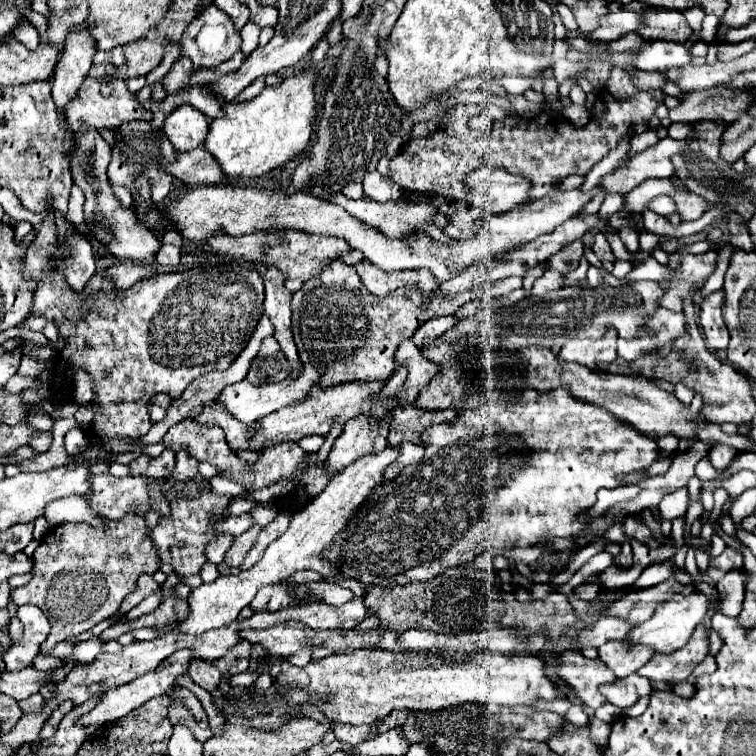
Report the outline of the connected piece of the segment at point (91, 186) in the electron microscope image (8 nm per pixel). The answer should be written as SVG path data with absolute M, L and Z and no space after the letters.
M74 137L74 149L70 149L70 173L78 187L82 187L86 195L84 203L84 221L88 227L88 233L98 239L110 255L118 259L130 259L138 261L140 265L152 265L156 261L156 253L160 249L160 239L146 229L132 209L122 207L122 203L112 193L108 179L106 179L106 165L110 163L110 147L108 143L98 137Z

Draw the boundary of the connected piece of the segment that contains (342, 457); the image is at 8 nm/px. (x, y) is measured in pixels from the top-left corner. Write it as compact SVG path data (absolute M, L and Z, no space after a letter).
M392 411L378 419L376 427L370 427L370 417L372 415L362 415L356 417L354 421L348 421L344 425L342 435L334 441L332 451L326 459L326 471L330 477L338 475L342 469L346 469L348 465L352 465L354 461L358 461L360 457L368 455L368 453L380 453L382 449L386 449L388 441L388 417L392 415Z

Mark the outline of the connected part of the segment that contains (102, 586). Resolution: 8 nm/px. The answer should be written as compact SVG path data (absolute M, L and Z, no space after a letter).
M126 513L120 521L108 521L104 519L104 527L94 529L92 525L86 523L62 523L58 527L52 527L44 539L40 541L40 547L34 551L34 573L32 579L24 585L12 591L12 599L16 605L38 605L48 617L50 617L50 625L52 631L48 635L48 639L42 643L42 655L50 655L52 647L56 643L66 641L68 637L80 635L88 629L92 629L96 623L100 623L102 619L118 613L122 599L134 591L136 587L136 579L142 573L152 575L154 571L158 571L158 553L156 547L148 535L146 529L146 521L143 517L136 513Z

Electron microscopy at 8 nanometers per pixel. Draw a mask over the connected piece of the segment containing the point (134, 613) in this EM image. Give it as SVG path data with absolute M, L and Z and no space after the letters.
M162 589L154 591L154 595L146 597L140 605L136 605L130 613L126 613L126 617L128 617L128 619L136 619L136 617L140 617L140 615L144 615L144 613L150 613L150 611L154 611L154 609L160 605L160 601L162 601Z

